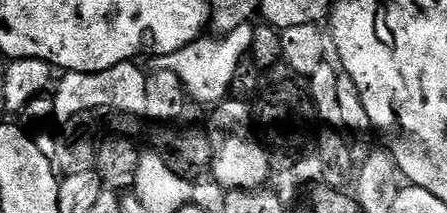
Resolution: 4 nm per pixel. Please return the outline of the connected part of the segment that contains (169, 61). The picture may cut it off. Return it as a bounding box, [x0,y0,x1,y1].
[164,22,254,105]

